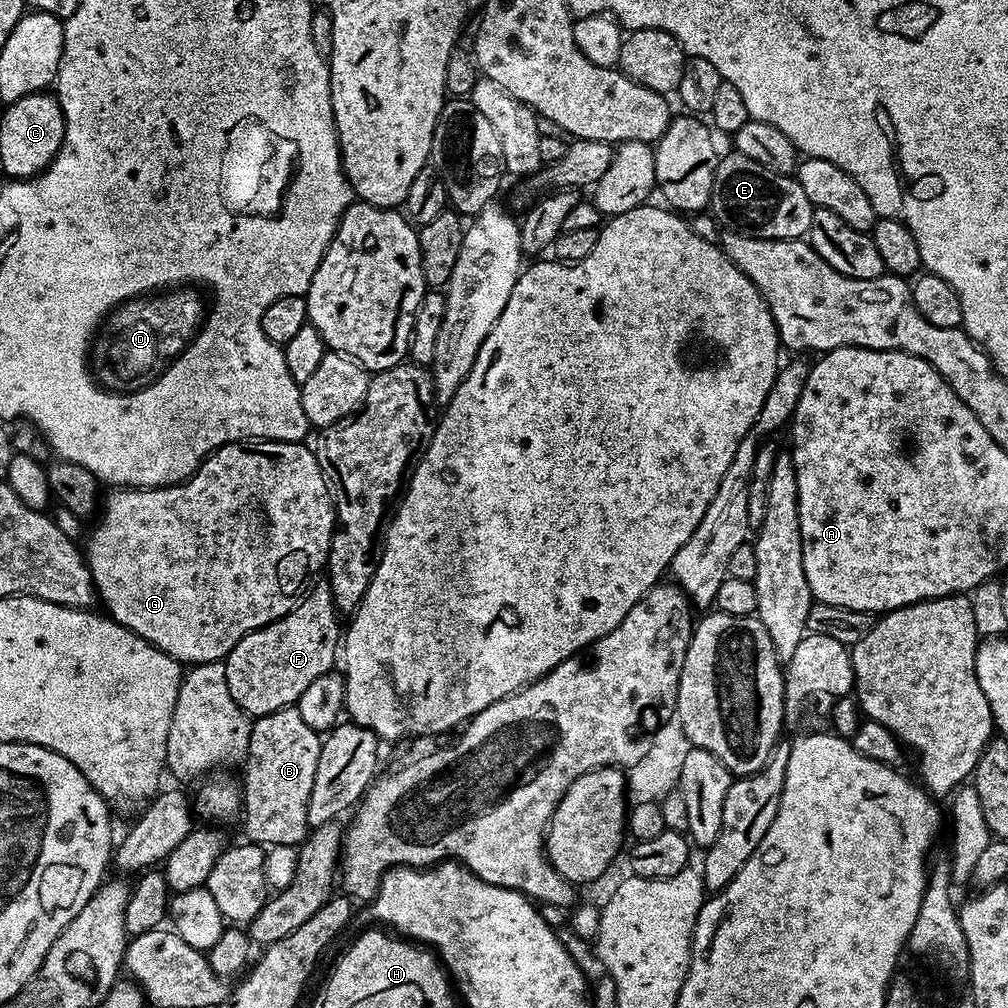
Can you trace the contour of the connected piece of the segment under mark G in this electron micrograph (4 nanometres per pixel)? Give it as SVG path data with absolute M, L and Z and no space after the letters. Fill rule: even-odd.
M239 440L237 444L221 444L201 460L198 470L189 480L170 484L167 488L122 488L103 497L99 509L100 521L87 533L82 544L84 561L92 575L99 603L105 604L107 615L117 624L126 626L158 650L170 654L184 666L214 664L223 661L242 637L282 618L300 601L310 581L325 571L328 551L332 545L332 530L336 527L336 509L332 493L318 466L315 451L307 443L287 444L281 440Z

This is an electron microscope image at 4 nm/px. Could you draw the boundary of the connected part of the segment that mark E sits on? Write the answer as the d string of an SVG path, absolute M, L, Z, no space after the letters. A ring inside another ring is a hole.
M729 152L729 156L721 155L717 159L710 205L710 211L721 229L767 240L807 237L813 207L795 175L783 176L781 172L754 162L754 158L746 158L741 152Z

